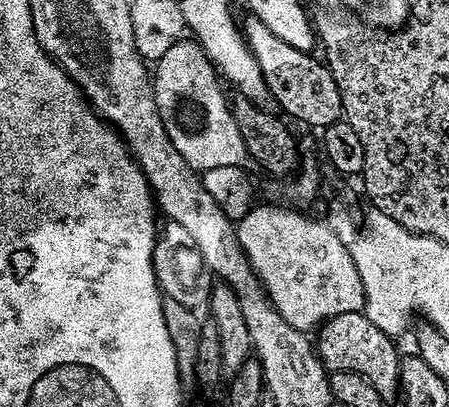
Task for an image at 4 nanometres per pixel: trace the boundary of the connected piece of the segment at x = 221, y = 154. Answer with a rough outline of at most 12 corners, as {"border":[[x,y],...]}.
{"border":[[199,42],[154,63],[161,114],[193,102],[204,123],[175,135],[197,172],[248,168],[225,83]]}

